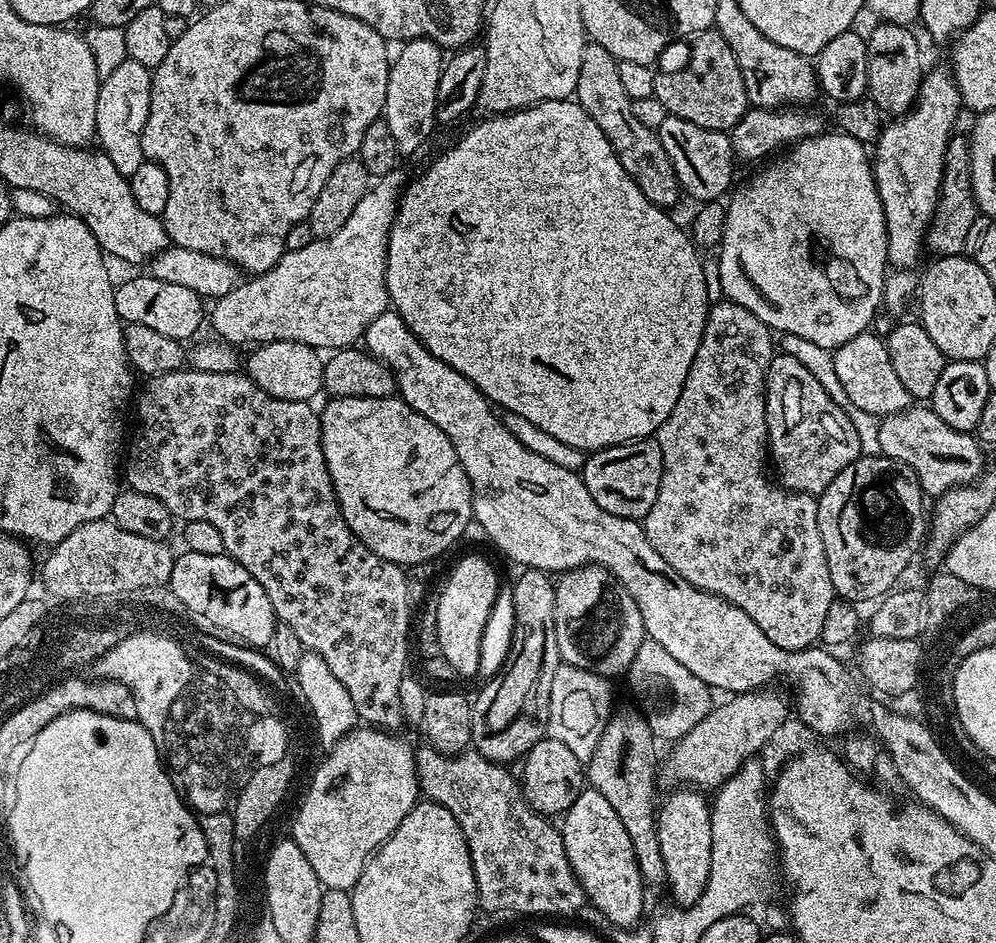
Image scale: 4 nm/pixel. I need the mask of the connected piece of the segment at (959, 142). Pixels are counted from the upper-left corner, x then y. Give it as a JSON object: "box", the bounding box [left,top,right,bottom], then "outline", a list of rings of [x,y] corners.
{"box":[926,135,978,257],"outline":[[[953,135],[946,146],[944,155],[944,173],[940,183],[940,197],[928,227],[926,248],[937,257],[959,256],[963,253],[966,244],[966,233],[970,226],[974,226],[978,209],[976,199],[972,193],[972,175],[970,174],[970,148],[971,143],[967,135]]]}

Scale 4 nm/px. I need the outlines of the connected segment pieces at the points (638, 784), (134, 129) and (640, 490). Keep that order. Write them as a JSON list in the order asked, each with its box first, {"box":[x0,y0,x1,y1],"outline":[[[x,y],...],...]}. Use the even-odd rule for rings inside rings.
[{"box":[585,707,665,888],"outline":[[[617,707],[615,711],[611,713],[611,716],[609,717],[606,725],[604,726],[604,729],[602,730],[602,734],[598,738],[598,746],[595,747],[594,754],[591,755],[591,758],[586,762],[585,765],[585,779],[587,782],[587,785],[589,787],[592,787],[604,798],[606,798],[606,802],[609,802],[610,806],[613,807],[615,811],[617,811],[618,818],[621,819],[622,824],[626,827],[626,832],[630,836],[630,842],[631,845],[634,848],[634,854],[635,854],[635,860],[638,862],[639,866],[639,872],[643,876],[643,880],[645,882],[645,885],[647,887],[652,888],[652,886],[659,886],[661,887],[664,884],[664,878],[665,878],[665,863],[662,860],[662,852],[659,849],[659,843],[658,843],[658,836],[657,836],[657,830],[655,827],[655,817],[656,817],[656,804],[652,802],[652,798],[654,796],[654,770],[658,768],[658,760],[656,764],[656,745],[657,741],[654,739],[652,730],[650,725],[648,724],[648,719],[645,716],[645,713],[641,711],[639,707],[636,708],[620,708]]]},{"box":[95,59,153,177],"outline":[[[126,59],[122,62],[122,66],[118,66],[118,70],[114,70],[100,81],[95,143],[98,145],[99,151],[103,152],[106,158],[110,158],[110,162],[114,162],[114,170],[118,170],[118,174],[126,177],[132,176],[134,170],[138,170],[138,166],[142,166],[145,162],[142,150],[142,130],[146,126],[146,118],[150,114],[152,73],[153,69],[142,66],[142,62]]]},{"box":[582,438,662,521],"outline":[[[654,438],[602,448],[587,457],[582,475],[590,498],[594,498],[606,514],[643,521],[644,516],[650,514],[650,506],[654,506],[654,498],[658,498],[658,486],[662,482],[662,450]]]}]

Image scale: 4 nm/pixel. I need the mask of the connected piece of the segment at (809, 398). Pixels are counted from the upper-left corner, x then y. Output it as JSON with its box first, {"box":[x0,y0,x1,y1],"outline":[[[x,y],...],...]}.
{"box":[764,351,861,494],"outline":[[[781,351],[773,355],[768,376],[764,379],[764,401],[766,402],[766,426],[768,427],[768,451],[771,463],[776,463],[779,483],[790,492],[819,494],[861,456],[858,433],[842,407],[823,389],[822,383],[810,374],[801,362]]]}

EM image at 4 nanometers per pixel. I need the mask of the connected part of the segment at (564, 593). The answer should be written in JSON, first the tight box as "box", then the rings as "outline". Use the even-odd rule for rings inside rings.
{"box":[554,564,646,678],"outline":[[[584,564],[559,573],[554,590],[554,634],[558,638],[561,661],[607,678],[622,677],[635,662],[635,655],[646,639],[642,614],[620,582],[597,564]]]}

